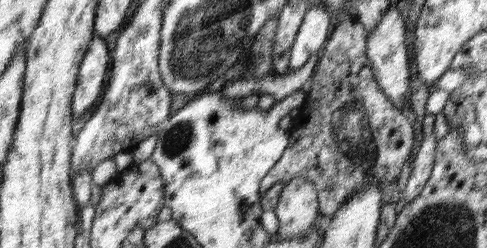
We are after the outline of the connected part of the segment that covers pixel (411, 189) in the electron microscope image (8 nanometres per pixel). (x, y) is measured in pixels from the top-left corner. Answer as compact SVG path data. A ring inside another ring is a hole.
M427 121L427 125L425 125L425 139L423 138L419 153L417 153L414 159L411 177L407 179L408 183L405 185L405 189L403 189L403 201L406 201L407 204L413 201L425 187L435 164L437 145L435 137L433 137L433 127L429 123L431 121Z

